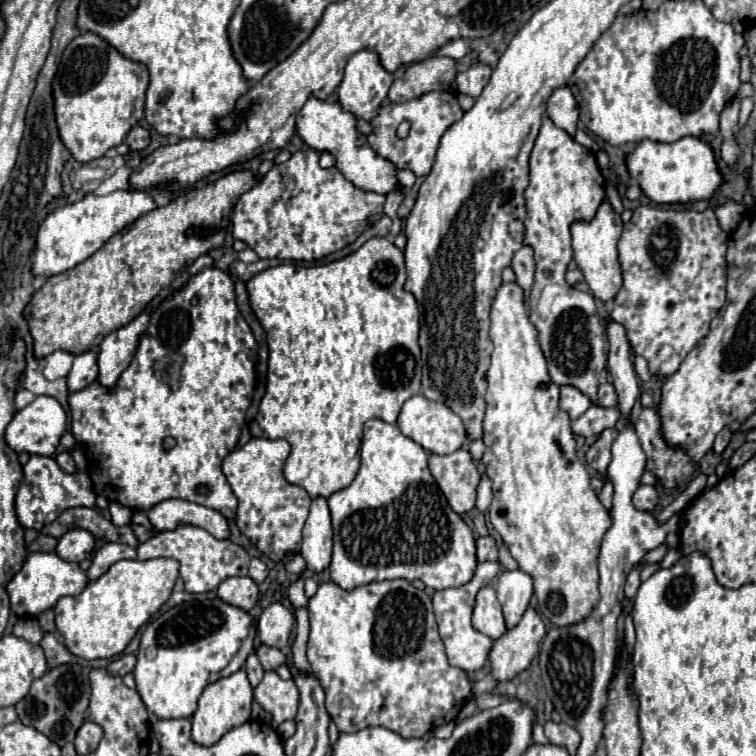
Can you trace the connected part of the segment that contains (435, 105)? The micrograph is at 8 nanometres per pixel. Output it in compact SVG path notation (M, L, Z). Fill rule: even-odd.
M430 91L422 97L406 101L406 103L384 103L378 109L376 117L370 121L372 133L366 137L366 141L374 149L376 155L392 161L392 165L396 169L410 169L416 177L428 175L432 169L432 163L434 163L434 155L438 149L440 137L462 115L464 115L464 111L460 109L456 95L448 93L448 91ZM402 121L412 123L410 135L406 139L396 137L396 129Z

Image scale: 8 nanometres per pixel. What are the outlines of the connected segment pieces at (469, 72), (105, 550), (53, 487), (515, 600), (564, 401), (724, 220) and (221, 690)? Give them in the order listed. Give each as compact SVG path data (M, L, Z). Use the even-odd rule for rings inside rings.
M474 63L474 65L470 65L466 71L460 71L460 73L456 75L458 91L476 99L476 97L482 93L482 89L486 87L490 75L492 75L492 69L490 69L488 65L484 65L484 63Z
M104 543L92 559L92 565L88 569L88 579L96 581L100 575L104 575L116 561L120 559L136 559L136 549L122 543Z
M30 455L28 463L24 465L24 481L16 495L16 513L22 527L40 531L46 523L54 521L54 517L62 513L62 509L70 509L74 505L94 507L94 501L96 501L96 493L86 473L66 473L58 467L54 457Z
M520 569L504 571L498 577L496 593L504 611L504 623L508 629L512 629L522 619L526 607L530 605L530 597L534 593L534 581L528 573Z
M564 385L560 387L560 409L568 413L570 419L578 419L582 413L586 413L586 409L592 405L592 401L582 395L578 389Z
M726 201L722 205L716 205L714 211L716 211L716 217L720 221L720 227L730 235L738 227L738 221L742 219L744 205L736 203L736 201Z
M240 669L230 677L222 677L216 683L206 685L206 689L198 699L198 709L192 717L192 739L198 745L206 745L206 747L214 745L232 727L246 723L250 715L252 715L252 685L246 677L246 671Z

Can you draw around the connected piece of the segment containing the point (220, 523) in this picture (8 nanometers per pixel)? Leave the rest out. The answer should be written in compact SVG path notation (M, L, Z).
M166 499L156 503L148 511L148 519L158 531L170 531L170 529L176 529L178 525L190 523L206 529L216 539L228 539L230 535L228 523L218 511L198 503L180 501L180 499Z

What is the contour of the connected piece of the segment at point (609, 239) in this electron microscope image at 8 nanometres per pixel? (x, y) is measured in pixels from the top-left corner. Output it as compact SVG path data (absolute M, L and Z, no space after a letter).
M604 199L602 205L598 207L596 215L590 221L574 221L570 225L570 233L572 233L574 261L576 261L578 269L584 273L592 295L598 297L600 301L614 299L614 293L618 293L618 289L622 287L622 271L618 265L618 251L616 251L618 237L622 235L620 213L616 213L612 209L610 201Z

